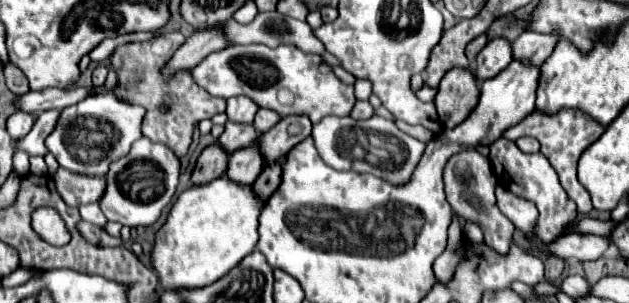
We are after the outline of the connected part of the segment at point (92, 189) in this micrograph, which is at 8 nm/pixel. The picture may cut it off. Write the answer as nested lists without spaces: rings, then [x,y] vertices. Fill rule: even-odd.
[[[65,168],[57,170],[53,176],[59,194],[69,206],[81,206],[81,204],[91,204],[99,202],[101,196],[105,194],[105,178],[97,176],[73,176],[73,172],[65,172]]]

